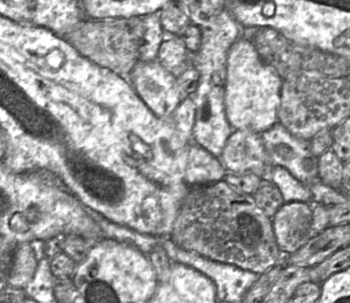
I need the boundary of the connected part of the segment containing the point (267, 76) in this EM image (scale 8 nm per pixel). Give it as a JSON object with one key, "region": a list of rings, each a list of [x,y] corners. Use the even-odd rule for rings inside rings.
{"region":[[[240,37],[227,56],[224,104],[232,128],[262,134],[277,123],[282,83],[276,70],[262,60],[252,40]]]}

